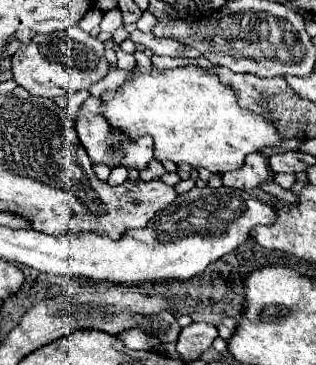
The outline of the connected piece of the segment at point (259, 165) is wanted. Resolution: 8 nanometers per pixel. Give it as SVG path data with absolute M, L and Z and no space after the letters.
M250 154L244 162L244 168L234 170L234 172L226 172L222 176L224 186L228 188L238 188L238 190L256 190L260 188L264 182L274 180L276 172L270 168L268 156L264 154Z

